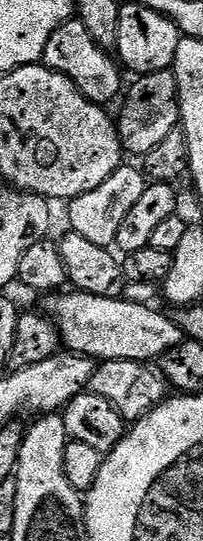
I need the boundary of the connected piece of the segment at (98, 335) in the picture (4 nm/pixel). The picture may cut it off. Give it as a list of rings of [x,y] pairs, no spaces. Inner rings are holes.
[[[82,292],[67,293],[52,293],[45,310],[53,316],[59,327],[59,341],[70,353],[105,362],[133,360],[151,364],[185,340],[182,328],[170,313],[150,310],[139,302],[127,302],[126,297],[106,298]]]

